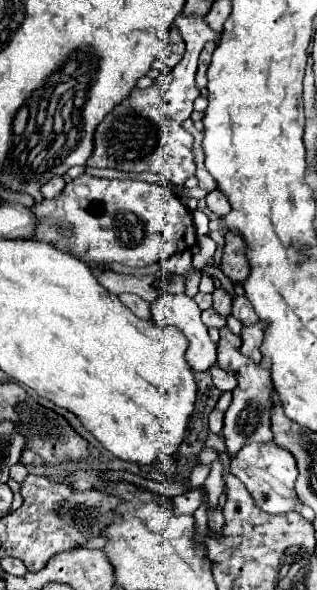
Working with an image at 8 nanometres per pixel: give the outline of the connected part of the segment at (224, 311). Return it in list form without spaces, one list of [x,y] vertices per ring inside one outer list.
[[[218,288],[214,294],[214,308],[220,316],[228,316],[230,314],[230,306],[232,306],[232,296],[224,290],[224,288]]]

